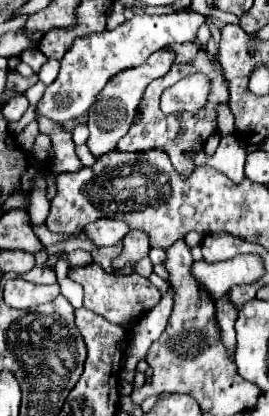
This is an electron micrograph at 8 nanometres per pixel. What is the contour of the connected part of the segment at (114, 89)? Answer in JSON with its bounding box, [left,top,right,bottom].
[88,50,174,158]

